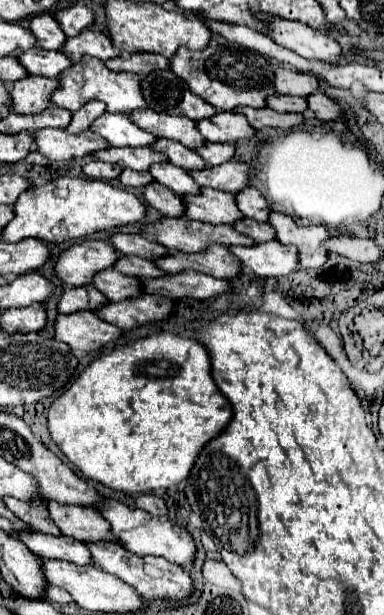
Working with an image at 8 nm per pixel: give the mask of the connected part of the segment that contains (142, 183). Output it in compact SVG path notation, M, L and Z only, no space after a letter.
M123 169L119 181L127 187L147 187L149 183L153 183L153 175L149 175L147 171L145 173L137 173L137 171L131 171L131 169Z

